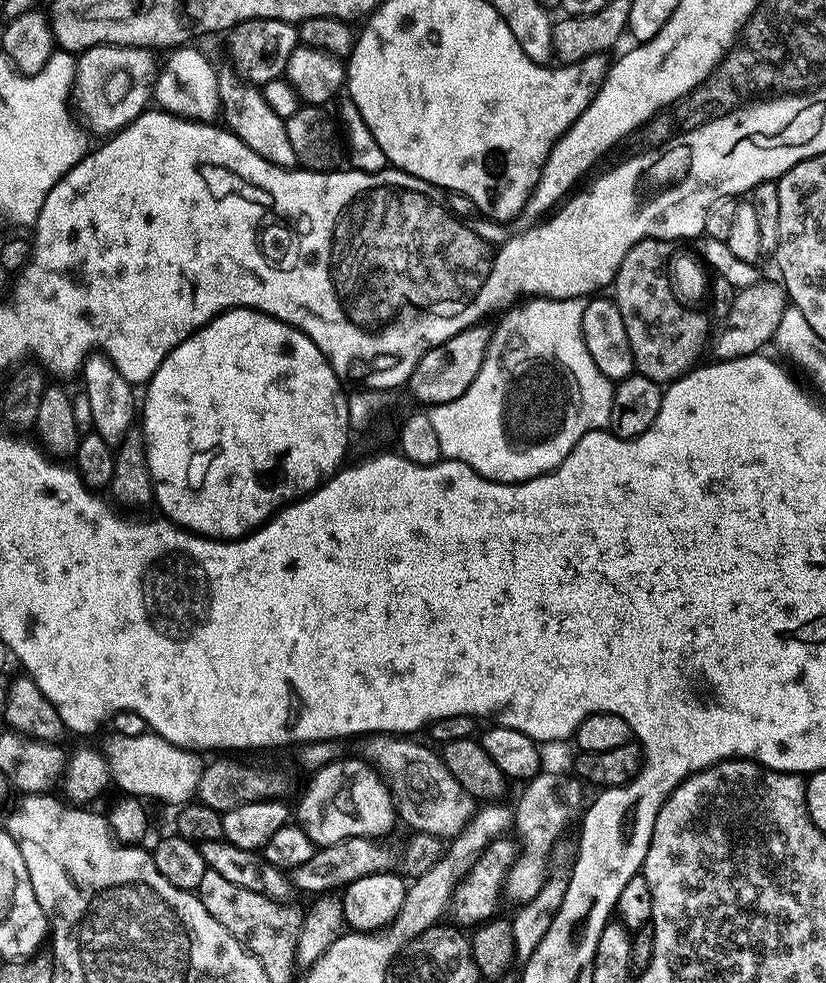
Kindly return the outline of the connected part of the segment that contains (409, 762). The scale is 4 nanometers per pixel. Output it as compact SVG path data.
M372 734L363 741L363 759L380 773L392 795L397 817L409 824L413 833L425 832L441 838L457 836L470 822L477 801L446 770L439 751L431 752L416 738L401 738L396 734Z

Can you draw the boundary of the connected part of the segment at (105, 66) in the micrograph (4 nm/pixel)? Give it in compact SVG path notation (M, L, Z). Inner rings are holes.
M100 44L79 53L76 59L72 100L86 118L91 130L112 136L132 123L147 109L151 101L155 76L158 71L153 53L146 48Z

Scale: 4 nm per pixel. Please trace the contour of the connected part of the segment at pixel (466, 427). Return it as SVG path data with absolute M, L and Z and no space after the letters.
M532 298L503 313L500 326L492 333L482 370L470 382L470 390L462 398L454 398L454 402L433 404L427 409L442 446L442 457L466 462L466 466L487 480L520 484L553 472L585 434L609 427L614 384L594 366L594 358L590 358L590 350L586 348L582 334L584 305L583 299Z

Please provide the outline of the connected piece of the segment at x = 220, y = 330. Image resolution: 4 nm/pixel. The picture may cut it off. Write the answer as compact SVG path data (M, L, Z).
M232 308L215 316L209 324L186 338L168 355L152 375L146 385L148 393L142 396L142 418L144 414L144 445L146 458L150 466L152 495L155 507L160 507L165 517L173 524L188 529L198 536L208 536L212 540L239 540L241 536L255 532L261 524L270 520L281 508L293 503L297 497L303 498L336 475L345 463L344 455L348 452L348 392L337 376L330 362L294 326L267 316L264 312L255 312L252 308Z

